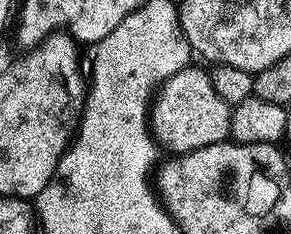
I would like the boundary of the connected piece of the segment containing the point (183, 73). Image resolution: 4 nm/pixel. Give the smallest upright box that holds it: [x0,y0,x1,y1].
[151,65,231,155]

